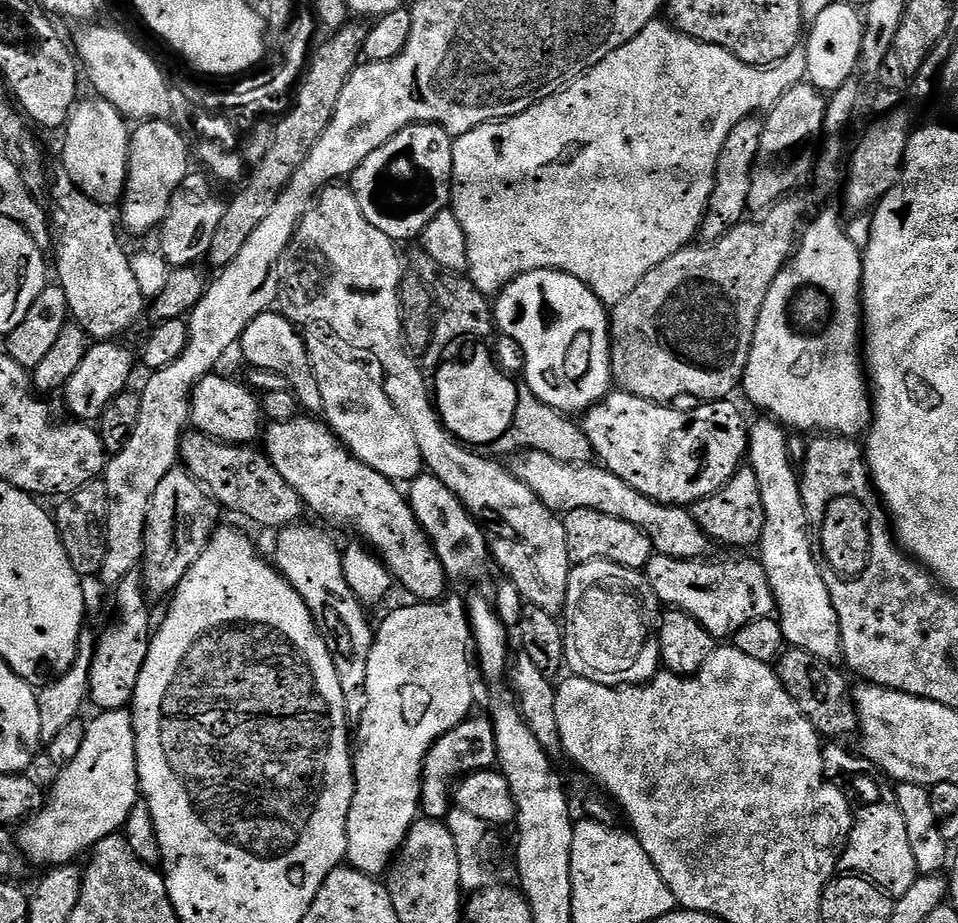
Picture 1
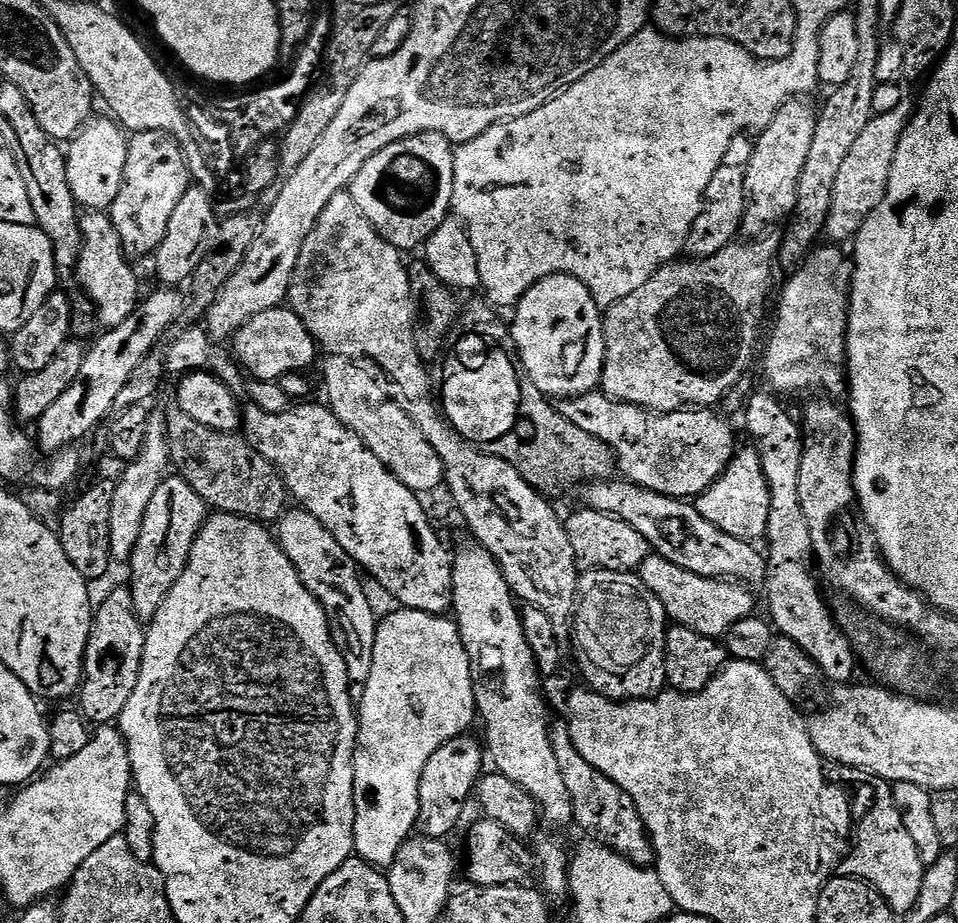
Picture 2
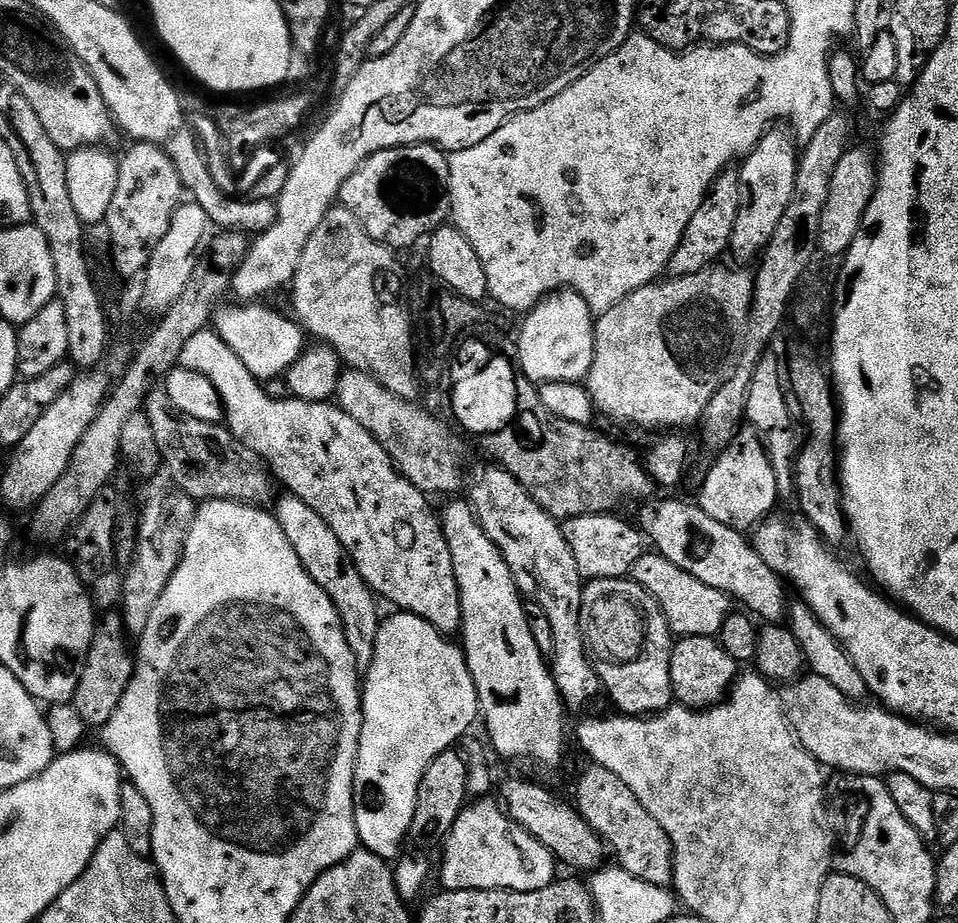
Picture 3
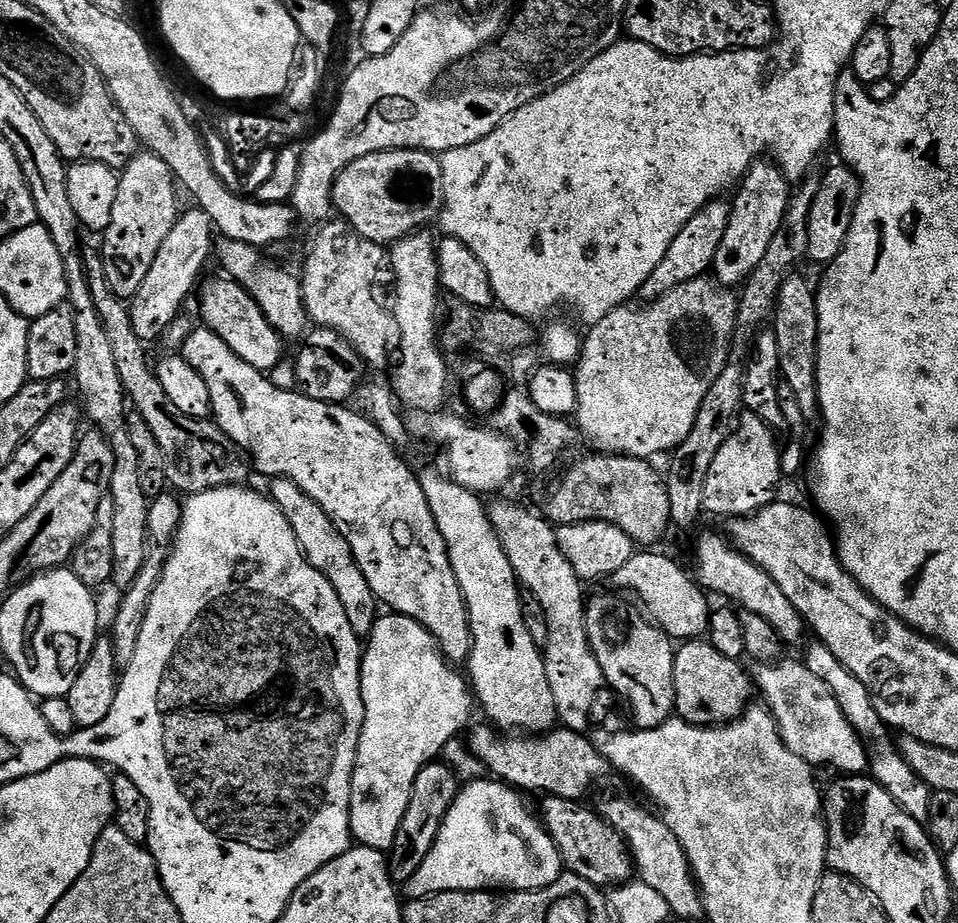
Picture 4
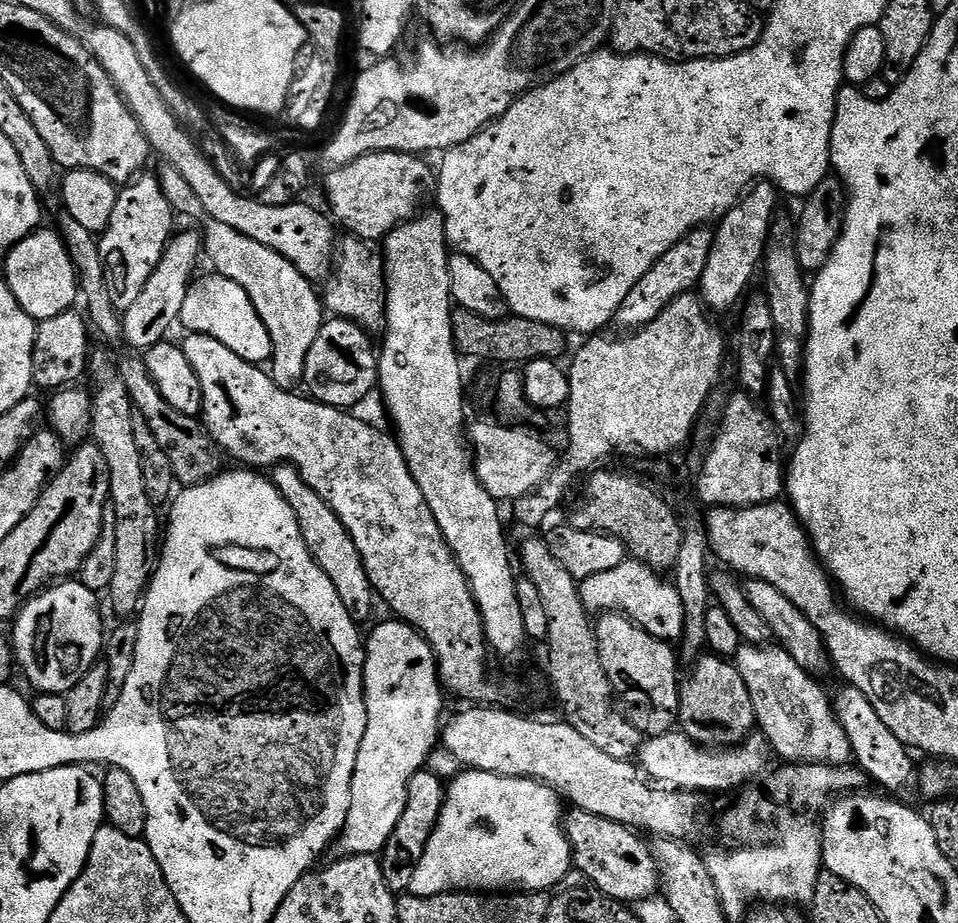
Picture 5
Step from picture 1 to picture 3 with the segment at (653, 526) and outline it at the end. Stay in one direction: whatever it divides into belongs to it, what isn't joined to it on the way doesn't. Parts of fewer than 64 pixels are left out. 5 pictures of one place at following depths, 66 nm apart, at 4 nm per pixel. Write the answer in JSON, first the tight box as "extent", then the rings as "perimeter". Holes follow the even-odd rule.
{"extent":[638,500,785,624],"perimeter":[[[660,500],[657,504],[652,503],[641,507],[645,508],[640,512],[638,524],[659,555],[674,562],[678,570],[692,572],[698,582],[706,582],[706,586],[727,593],[753,617],[770,624],[778,624],[785,619],[785,581],[777,572],[770,570],[766,562],[762,562],[752,549],[751,539],[741,529],[722,526],[722,522],[710,518],[710,514],[703,512],[696,502],[687,504],[684,500]]]}

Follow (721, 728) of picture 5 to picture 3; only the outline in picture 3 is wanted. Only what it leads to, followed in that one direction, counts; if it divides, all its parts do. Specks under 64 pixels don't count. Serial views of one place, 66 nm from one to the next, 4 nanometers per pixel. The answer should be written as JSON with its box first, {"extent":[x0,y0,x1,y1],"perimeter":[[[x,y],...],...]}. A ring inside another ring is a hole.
{"extent":[670,636,738,708],"perimeter":[[[681,636],[672,645],[670,682],[677,705],[686,708],[712,708],[727,697],[738,675],[738,662],[726,654],[719,639],[711,636]]]}

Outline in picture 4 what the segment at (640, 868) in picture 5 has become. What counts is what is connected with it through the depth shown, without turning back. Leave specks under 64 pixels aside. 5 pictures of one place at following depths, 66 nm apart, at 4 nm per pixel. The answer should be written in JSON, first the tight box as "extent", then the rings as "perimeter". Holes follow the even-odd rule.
{"extent":[542,795,634,886],"perimeter":[[[545,795],[542,819],[544,827],[558,846],[565,869],[576,876],[586,878],[586,882],[597,886],[612,884],[619,886],[629,883],[634,876],[632,854],[628,843],[616,829],[611,828],[600,816],[599,811],[583,808],[579,800],[567,800],[557,796]]]}

